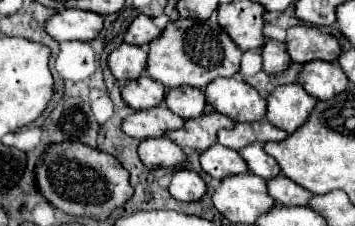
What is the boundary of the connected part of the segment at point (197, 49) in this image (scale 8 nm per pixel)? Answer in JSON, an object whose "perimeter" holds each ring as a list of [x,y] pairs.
{"perimeter":[[[211,16],[209,20],[189,20],[181,18],[171,22],[159,40],[149,44],[149,62],[147,74],[161,82],[167,90],[193,86],[205,88],[211,80],[219,76],[235,76],[241,64],[241,50],[233,44],[229,34],[217,24],[217,18]]]}

